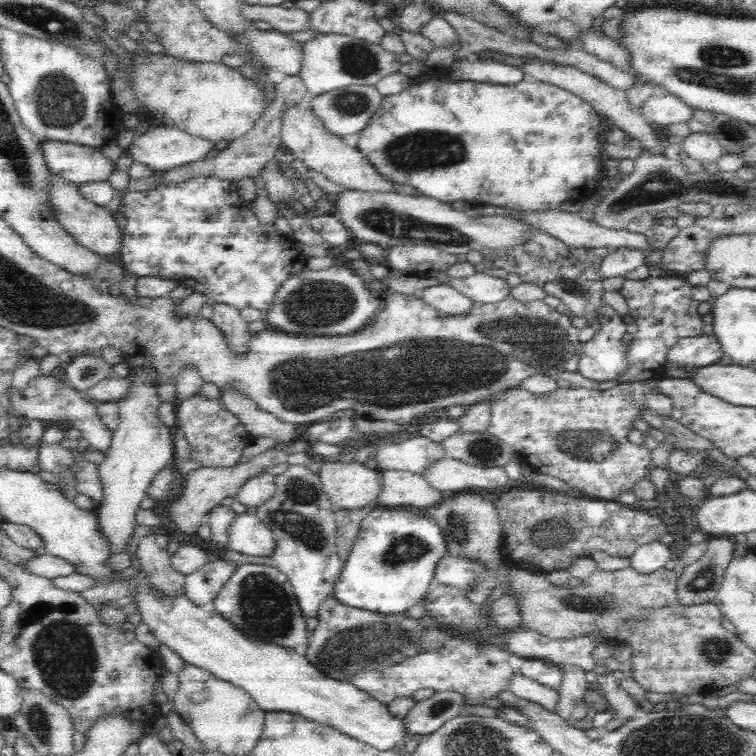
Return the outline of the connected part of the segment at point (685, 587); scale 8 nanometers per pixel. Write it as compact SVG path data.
M728 538L708 542L704 555L679 575L678 601L682 605L713 602L734 559L735 546Z

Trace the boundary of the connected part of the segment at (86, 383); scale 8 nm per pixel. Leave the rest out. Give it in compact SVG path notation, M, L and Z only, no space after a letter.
M81 354L61 368L63 377L74 391L83 393L111 372L113 365L105 362L98 354Z

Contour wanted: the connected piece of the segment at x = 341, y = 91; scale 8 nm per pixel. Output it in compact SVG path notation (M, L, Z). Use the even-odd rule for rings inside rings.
M352 85L346 86L346 88L338 88L316 97L309 96L305 105L322 122L327 132L341 137L348 136L348 134L360 134L368 125L370 118L379 110L382 98L374 87Z

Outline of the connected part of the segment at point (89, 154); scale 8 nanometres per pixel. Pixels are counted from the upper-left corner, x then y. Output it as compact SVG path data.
M62 142L41 144L49 172L79 187L94 182L110 182L115 160L108 159L99 149Z

